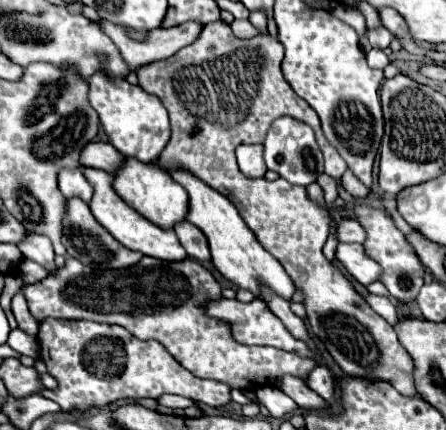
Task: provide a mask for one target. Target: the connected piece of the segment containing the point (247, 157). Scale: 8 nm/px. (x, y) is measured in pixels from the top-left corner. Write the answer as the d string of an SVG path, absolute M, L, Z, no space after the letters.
M241 144L237 146L237 162L245 176L263 178L267 166L263 162L263 146L261 144Z

